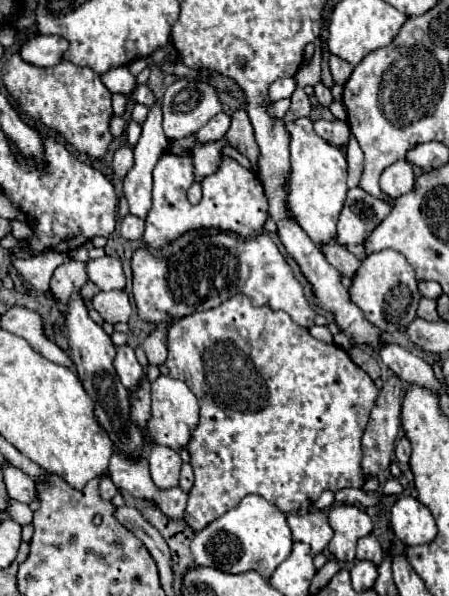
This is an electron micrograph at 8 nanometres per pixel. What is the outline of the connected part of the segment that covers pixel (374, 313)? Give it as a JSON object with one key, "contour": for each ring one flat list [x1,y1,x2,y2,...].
{"contour":[[381,250,367,256,353,278,353,286,349,290,351,300,363,310,365,318,375,324,379,330,397,332,401,326,409,326,417,318,419,290,417,278,405,256,395,250]]}

